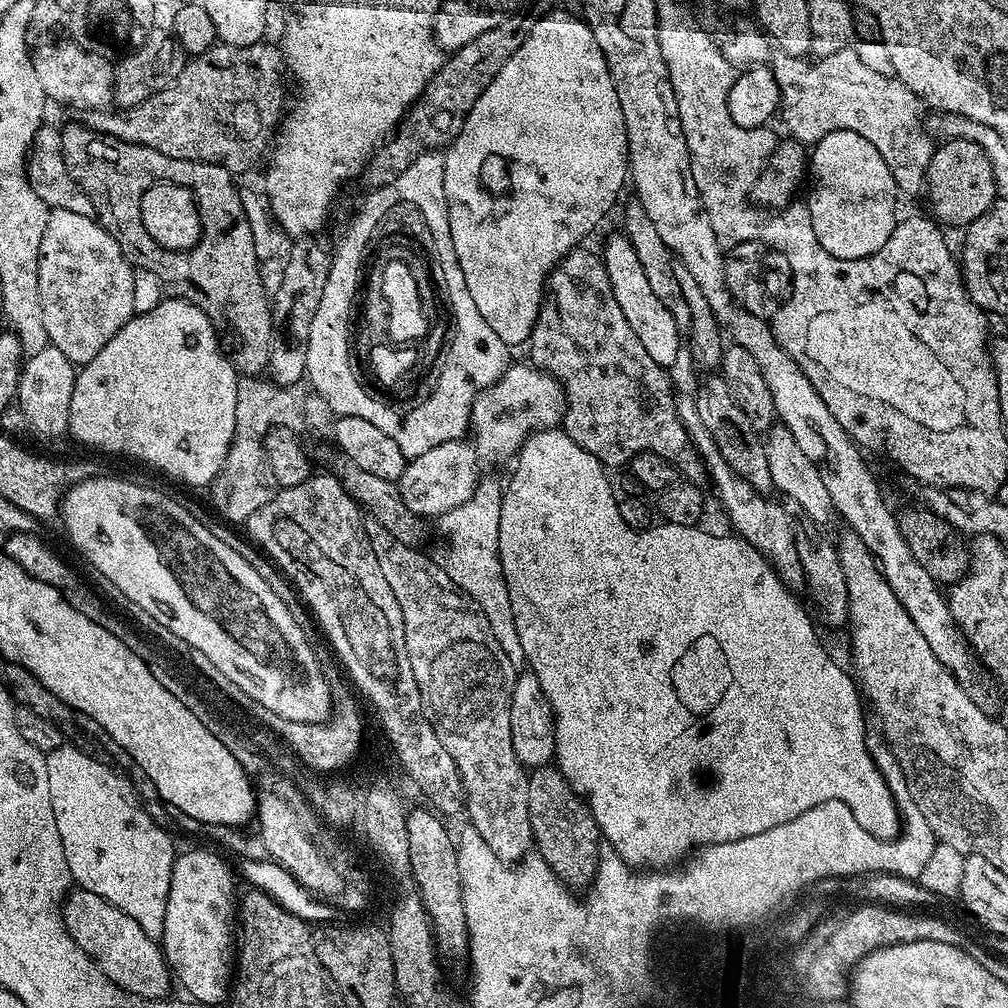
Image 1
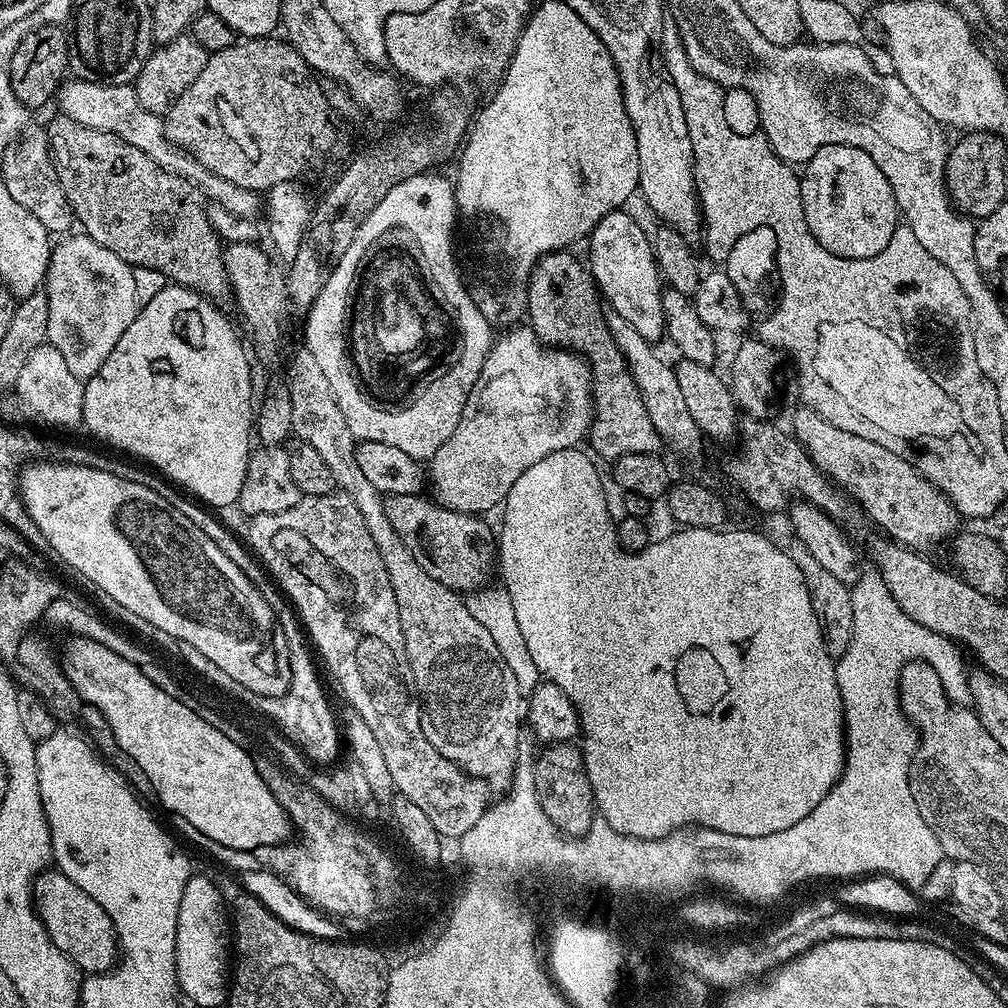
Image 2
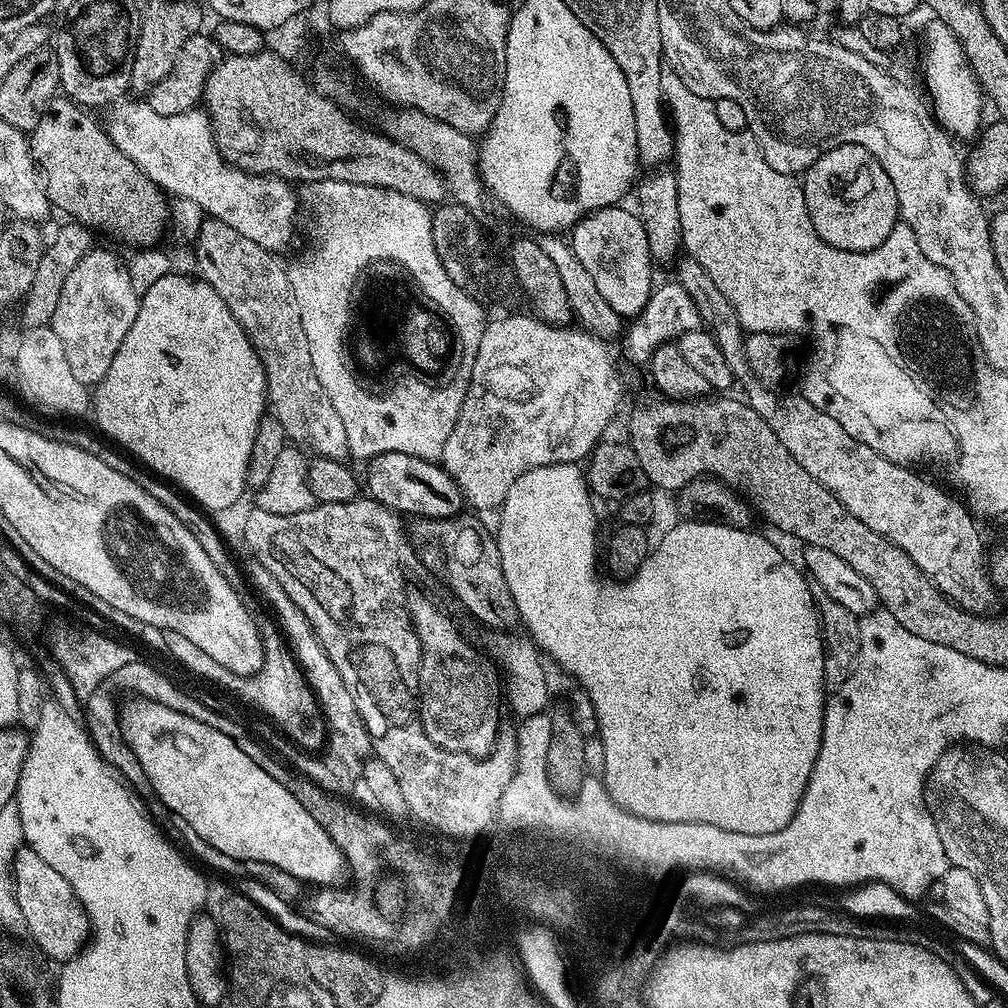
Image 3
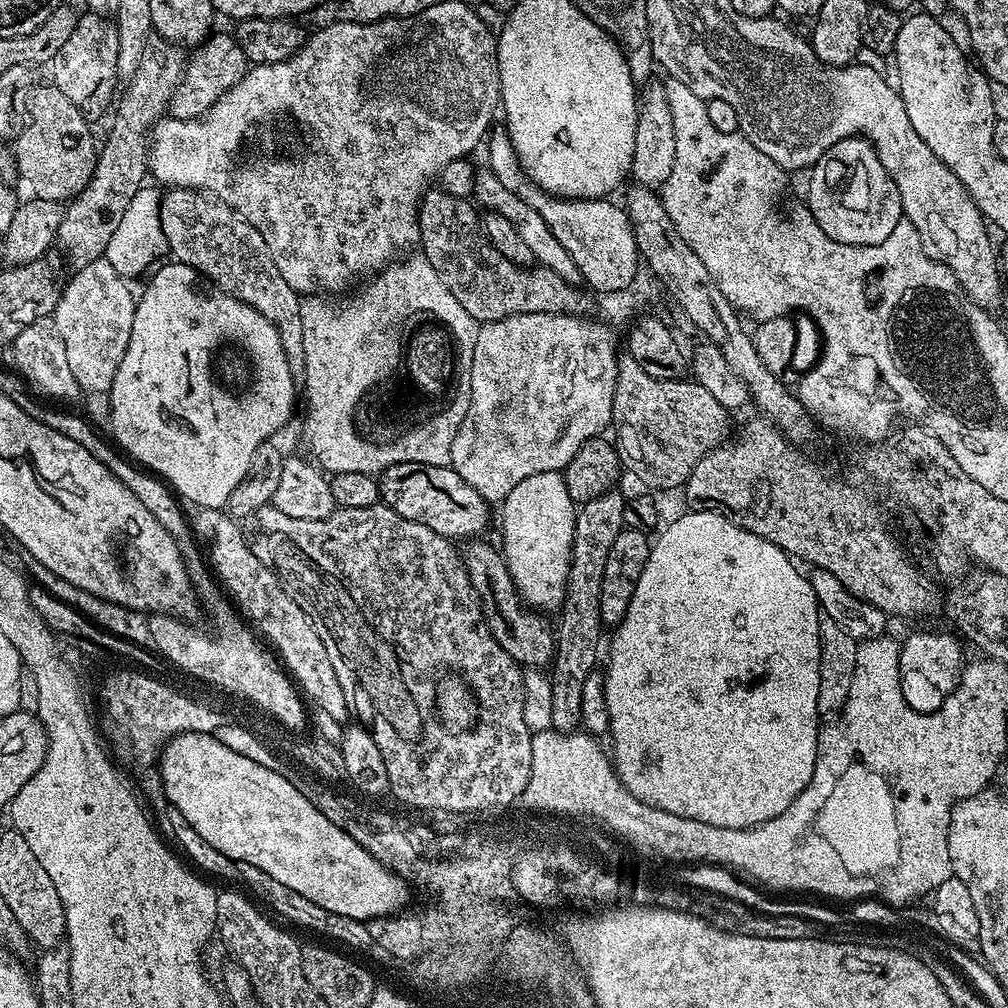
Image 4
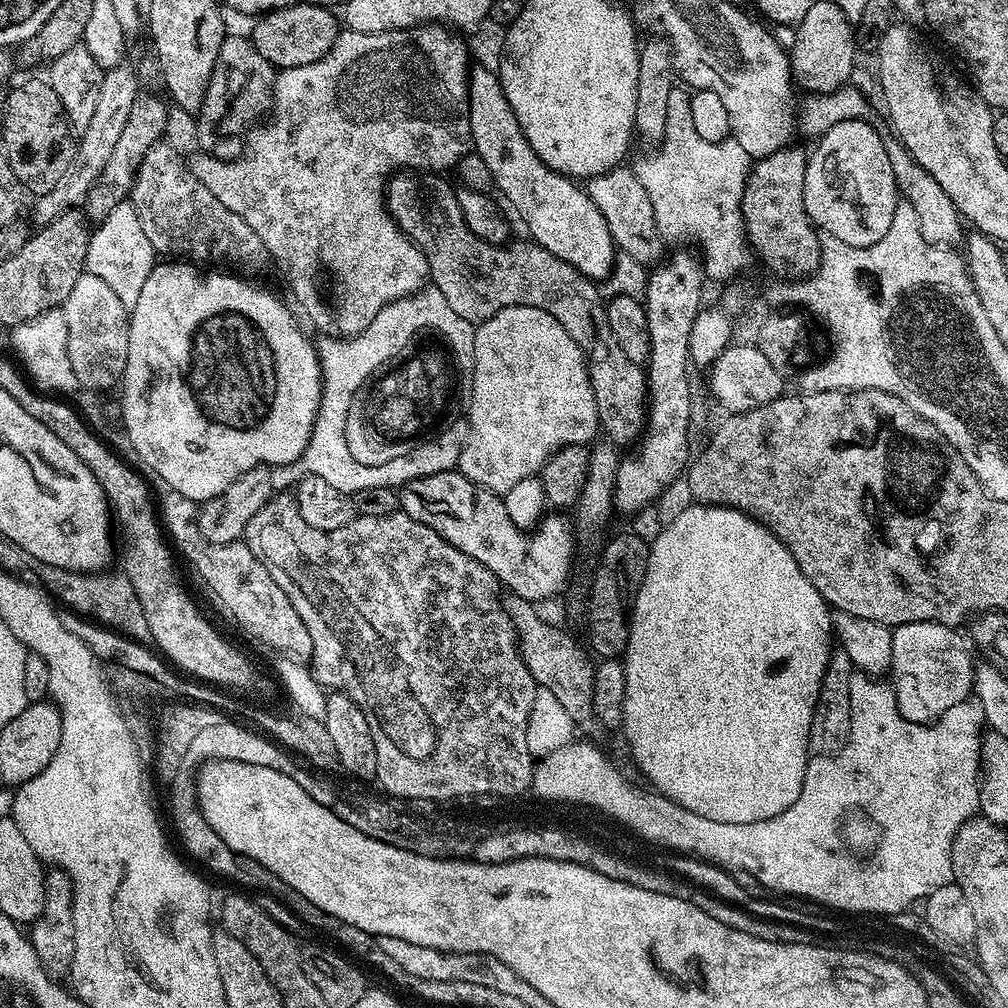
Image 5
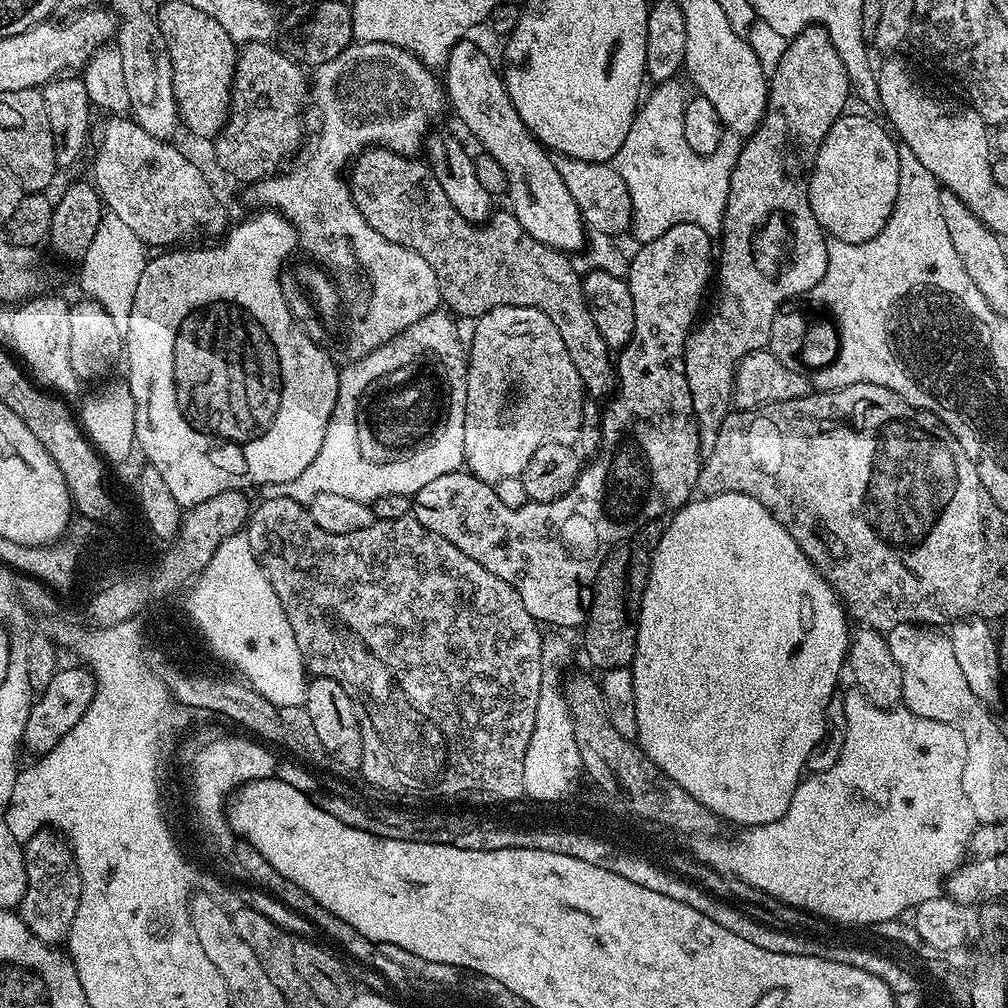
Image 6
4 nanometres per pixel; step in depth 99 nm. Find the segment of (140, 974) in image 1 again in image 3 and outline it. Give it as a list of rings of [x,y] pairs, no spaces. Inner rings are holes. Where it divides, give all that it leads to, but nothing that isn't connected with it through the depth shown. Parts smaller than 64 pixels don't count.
[[[22,846],[16,851],[16,860],[12,863],[12,889],[18,910],[22,910],[26,932],[50,959],[70,961],[89,943],[92,923],[72,893],[70,882],[66,882],[58,870],[42,862],[32,848]]]

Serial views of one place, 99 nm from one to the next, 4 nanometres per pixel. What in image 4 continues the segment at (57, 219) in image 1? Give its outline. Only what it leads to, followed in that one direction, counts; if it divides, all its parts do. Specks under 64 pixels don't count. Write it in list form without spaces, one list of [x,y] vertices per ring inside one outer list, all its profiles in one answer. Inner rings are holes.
[[[105,258],[71,273],[63,285],[52,319],[66,347],[66,359],[81,391],[106,394],[129,345],[137,297],[128,289],[129,281]]]

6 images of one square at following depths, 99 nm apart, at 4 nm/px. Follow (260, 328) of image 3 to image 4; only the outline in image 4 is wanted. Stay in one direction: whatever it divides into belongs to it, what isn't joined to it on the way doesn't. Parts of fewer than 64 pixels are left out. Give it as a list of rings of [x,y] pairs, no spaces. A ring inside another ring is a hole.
[[[168,188],[163,193],[160,216],[171,255],[212,281],[216,287],[246,302],[246,306],[254,306],[254,310],[258,310],[258,314],[265,316],[278,330],[282,350],[286,350],[293,373],[303,373],[301,297],[286,283],[286,278],[282,278],[278,266],[274,266],[274,258],[270,258],[262,234],[258,234],[258,230],[233,208],[194,188]]]

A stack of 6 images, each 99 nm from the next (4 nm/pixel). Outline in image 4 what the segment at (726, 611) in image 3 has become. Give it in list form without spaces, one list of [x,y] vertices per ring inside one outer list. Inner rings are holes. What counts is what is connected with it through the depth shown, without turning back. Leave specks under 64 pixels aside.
[[[560,472],[530,474],[530,478],[510,490],[500,510],[500,524],[504,527],[500,532],[504,539],[502,555],[520,599],[532,610],[559,609],[568,585],[578,511],[578,505],[566,490],[563,475]],[[685,511],[685,516],[677,518],[673,524],[668,524],[664,528],[664,533],[657,540],[651,541],[652,549],[646,562],[646,570],[642,570],[642,578],[638,578],[638,586],[634,590],[634,598],[630,598],[630,606],[626,610],[626,618],[621,624],[615,625],[612,636],[612,645],[607,645],[606,656],[608,652],[608,669],[602,672],[604,685],[606,686],[606,708],[610,710],[610,756],[614,761],[616,776],[624,783],[624,789],[634,798],[654,806],[658,810],[666,810],[670,814],[678,814],[678,818],[694,818],[694,822],[706,822],[710,826],[722,826],[723,828],[753,828],[759,824],[770,822],[782,814],[806,790],[810,778],[814,774],[816,765],[816,751],[820,745],[822,735],[822,717],[818,714],[818,674],[820,673],[820,603],[816,601],[816,595],[812,589],[811,579],[804,576],[795,568],[793,557],[783,552],[776,544],[766,542],[766,538],[758,538],[758,534],[750,534],[750,530],[742,530],[734,526],[725,516],[719,516],[713,512],[694,512]]]

